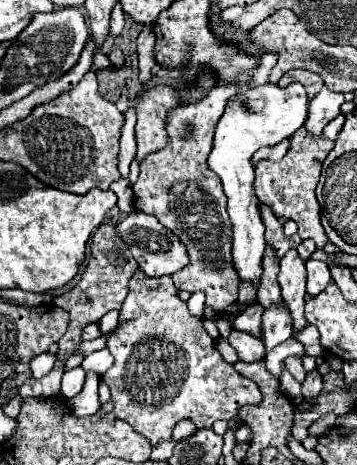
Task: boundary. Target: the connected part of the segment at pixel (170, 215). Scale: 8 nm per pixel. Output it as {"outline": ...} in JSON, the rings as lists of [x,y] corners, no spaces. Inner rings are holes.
{"outline":[[[261,54],[259,64],[247,72],[247,82],[219,80],[205,98],[189,106],[177,108],[167,116],[169,144],[147,156],[141,162],[141,174],[133,184],[135,208],[145,214],[153,214],[167,230],[171,230],[187,248],[189,264],[171,274],[177,290],[205,292],[207,308],[225,314],[229,306],[237,302],[239,276],[233,266],[233,228],[227,216],[227,198],[221,188],[221,180],[207,168],[207,152],[211,150],[213,128],[223,114],[225,102],[237,88],[261,86],[267,80],[267,72],[275,66],[275,54]]]}

